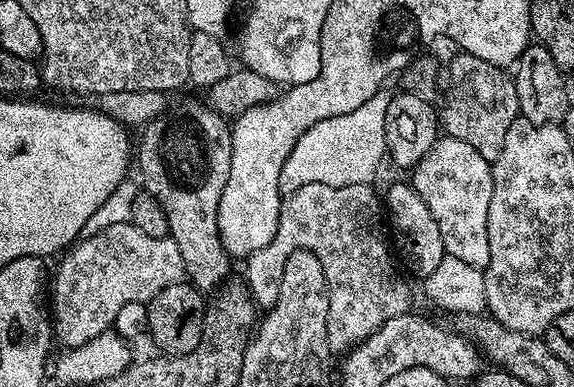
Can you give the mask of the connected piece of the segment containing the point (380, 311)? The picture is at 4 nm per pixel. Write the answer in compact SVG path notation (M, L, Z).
M359 183L358 185L302 185L283 196L278 217L278 233L274 233L274 241L266 245L266 249L258 249L247 256L248 275L246 282L257 304L270 305L278 301L278 289L282 281L282 269L286 265L286 257L295 251L309 251L322 261L322 269L328 282L328 345L333 352L347 353L370 333L374 333L385 323L399 315L409 314L412 303L412 291L406 280L400 276L396 268L396 259L388 248L390 239L384 236L386 231L386 215L382 210L382 199L376 196L375 186Z

